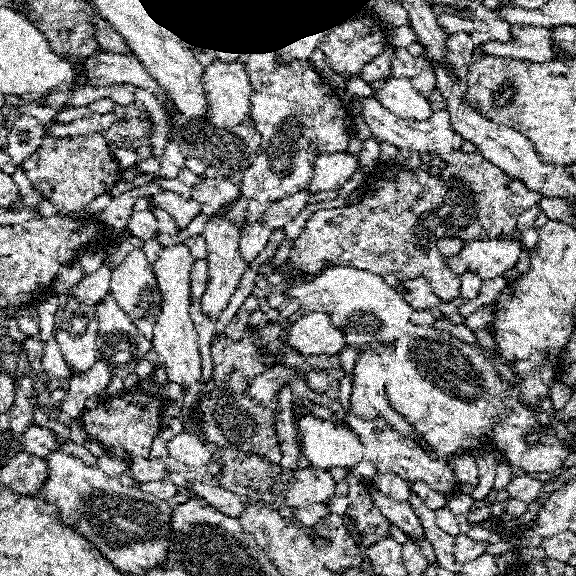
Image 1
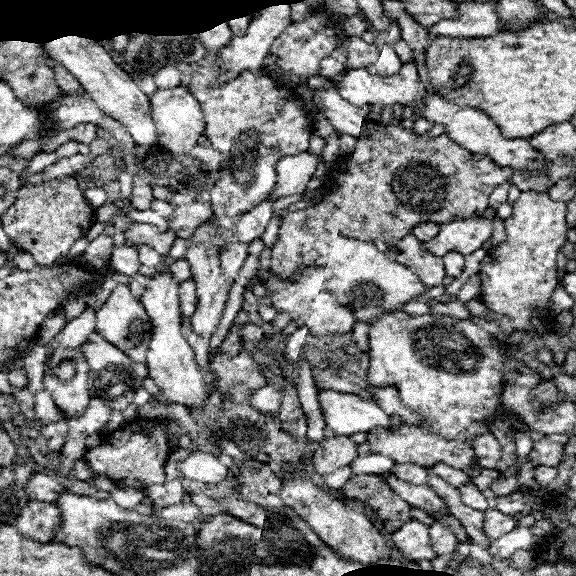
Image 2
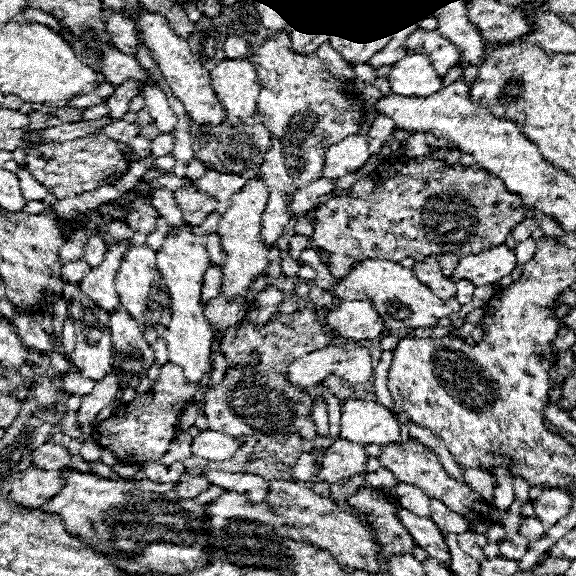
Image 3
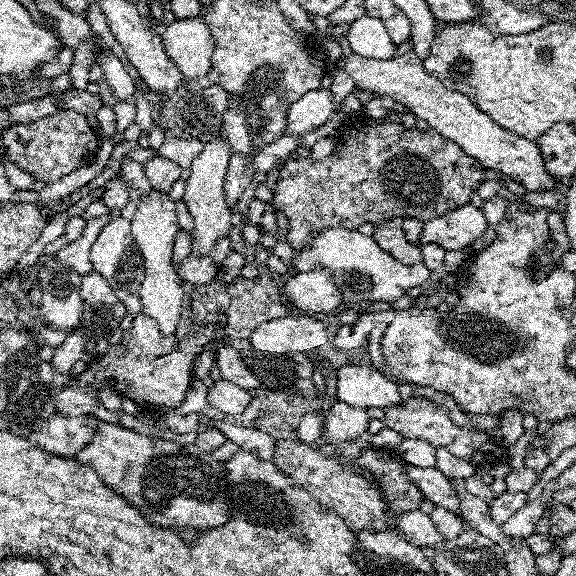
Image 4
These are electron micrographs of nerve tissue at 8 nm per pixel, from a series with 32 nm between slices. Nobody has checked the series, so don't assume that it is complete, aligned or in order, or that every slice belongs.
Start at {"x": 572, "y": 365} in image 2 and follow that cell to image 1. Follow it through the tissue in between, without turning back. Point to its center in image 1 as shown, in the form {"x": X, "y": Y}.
{"x": 572, "y": 409}

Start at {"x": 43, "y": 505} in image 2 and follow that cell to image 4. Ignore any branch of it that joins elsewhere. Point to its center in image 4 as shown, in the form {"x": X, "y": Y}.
{"x": 65, "y": 436}

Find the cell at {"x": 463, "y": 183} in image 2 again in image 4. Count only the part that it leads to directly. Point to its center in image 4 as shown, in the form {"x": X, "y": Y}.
{"x": 379, "y": 171}

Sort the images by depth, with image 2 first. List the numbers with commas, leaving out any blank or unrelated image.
2, 1, 3, 4

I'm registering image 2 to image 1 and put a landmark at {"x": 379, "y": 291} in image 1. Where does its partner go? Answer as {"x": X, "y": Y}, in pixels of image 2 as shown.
{"x": 374, "y": 258}

